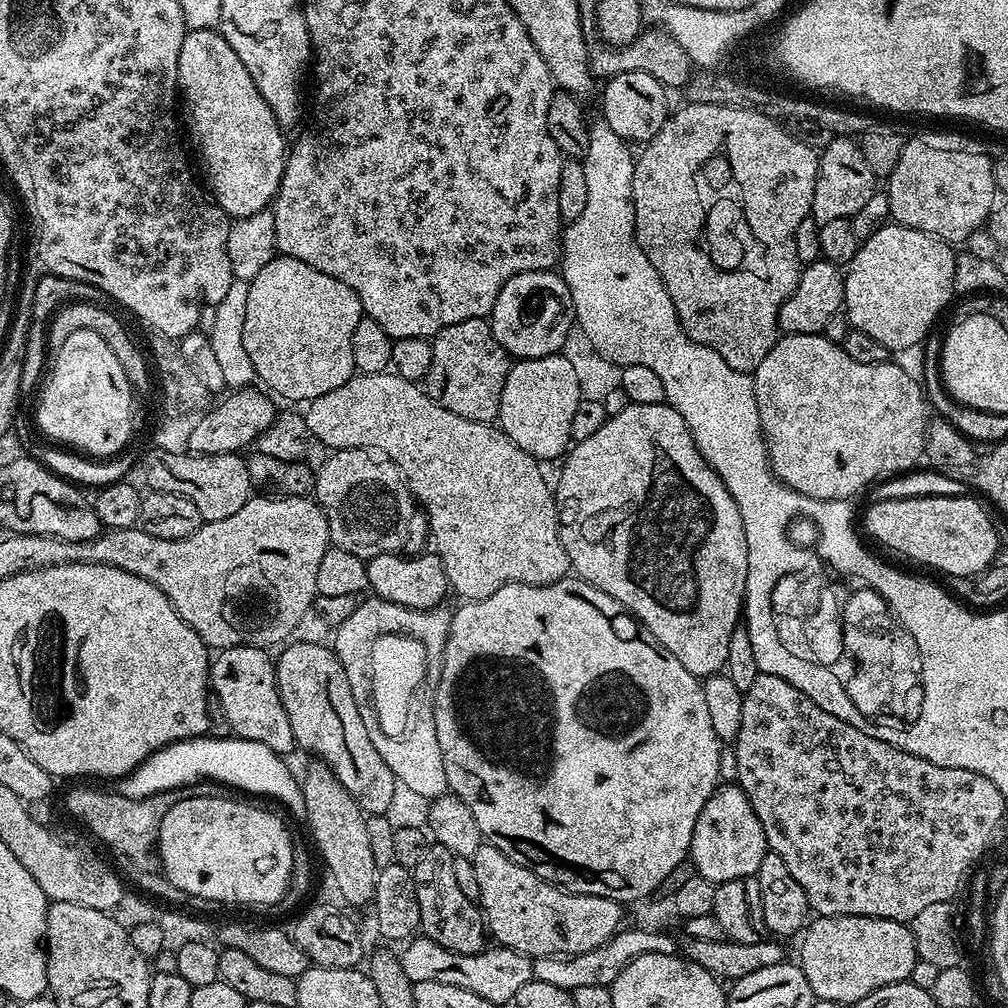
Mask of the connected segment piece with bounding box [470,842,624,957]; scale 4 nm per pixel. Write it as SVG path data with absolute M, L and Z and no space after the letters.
M482 842L470 859L474 866L474 875L478 878L478 903L484 914L486 928L499 947L513 948L515 952L524 952L530 957L565 954L573 956L602 946L621 931L620 919L624 912L620 909L623 907L615 900L601 896L578 896L563 888L557 888L555 884L538 878L538 874L534 874L526 866L506 858L502 850L487 842Z

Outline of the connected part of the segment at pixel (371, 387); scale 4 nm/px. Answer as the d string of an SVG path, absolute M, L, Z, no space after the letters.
M395 371L387 372L366 372L363 374L353 374L346 383L338 386L338 390L330 390L330 394L322 394L322 398L314 398L308 405L308 412L303 413L304 421L308 427L309 437L313 440L320 440L329 450L338 448L377 448L388 455L404 479L408 482L408 487L415 499L424 507L424 512L428 515L428 524L432 527L432 540L436 543L435 555L440 557L442 566L446 570L449 589L453 593L457 592L461 601L481 600L490 598L494 590L498 590L507 584L553 584L565 579L569 575L570 565L568 555L560 541L560 521L556 515L556 497L553 489L544 481L544 476L540 473L541 465L526 450L522 450L500 431L499 427L492 424L474 422L470 418L458 418L458 414L450 414L438 402L434 402L428 397L427 391L419 383L407 380L396 375Z

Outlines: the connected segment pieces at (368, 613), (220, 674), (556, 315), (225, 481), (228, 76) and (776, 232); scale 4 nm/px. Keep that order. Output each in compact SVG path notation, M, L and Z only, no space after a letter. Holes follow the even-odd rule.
M369 595L361 599L360 605L334 630L336 644L334 651L338 662L342 662L342 670L346 670L346 682L350 682L350 694L354 694L354 702L358 706L358 714L362 714L362 723L366 726L366 734L370 734L370 742L382 754L382 762L390 766L390 770L396 775L397 781L404 784L416 796L425 796L425 801L431 802L438 796L448 792L446 782L446 766L442 766L442 760L436 756L442 756L442 750L436 743L436 727L431 715L424 714L420 721L417 719L411 725L410 731L398 743L397 737L387 736L372 711L372 698L370 695L370 673L368 671L368 655L374 642L386 634L402 632L405 636L418 638L426 646L426 650L432 651L432 680L439 684L442 674L442 662L444 661L444 647L448 641L448 631L452 621L452 612L447 607L428 608L427 610L414 610L406 606L398 606L396 602L386 602L380 596ZM417 723L417 724L416 724ZM396 744L400 744L396 748Z
M234 646L215 653L210 664L210 688L220 699L222 715L228 719L233 733L243 740L260 742L274 750L278 755L287 757L288 752L297 751L298 745L294 738L294 730L290 730L290 718L286 718L286 706L282 706L282 698L276 685L276 666L273 657L262 648L254 646Z
M552 270L514 274L504 283L498 298L494 302L490 313L490 323L494 338L498 338L500 345L508 351L509 357L516 360L533 360L543 356L557 355L563 349L560 347L567 342L572 328L574 332L574 325L576 324L576 313L572 311L570 290L566 286L563 275Z
M152 450L144 464L144 476L148 479L148 488L158 492L182 494L198 506L201 521L230 518L253 495L252 479L248 473L248 461L235 452L197 456L187 450L172 453Z
M215 28L206 30L188 30L184 33L182 50L178 50L178 92L182 104L188 107L188 132L192 135L192 144L200 155L200 164L208 171L207 191L211 199L229 218L245 220L265 211L276 199L276 191L280 189L280 179L284 173L286 159L286 140L282 133L282 125L276 120L272 108L258 94L258 86L254 86L254 78L250 78L250 70L234 54L230 42Z
M685 103L684 108L680 108L669 115L668 121L662 126L662 130L658 134L654 134L654 138L647 141L643 145L644 148L635 157L636 165L634 166L634 174L632 175L632 205L634 206L634 222L636 223L636 241L642 246L642 250L646 254L646 258L650 258L650 266L654 266L654 270L658 270L658 274L662 278L662 282L666 286L666 290L670 294L670 298L674 302L674 310L678 314L680 324L684 328L684 333L694 342L698 342L702 346L710 346L710 350L714 350L714 354L722 354L722 358L730 366L734 366L734 370L755 373L756 367L762 362L762 358L766 358L766 354L770 354L770 350L775 346L778 337L781 335L780 330L780 311L782 310L782 302L786 302L786 298L790 298L790 294L794 290L794 286L798 286L798 278L800 277L800 269L802 267L796 247L794 246L794 238L798 234L798 226L802 226L804 220L809 219L812 215L812 199L814 198L814 186L818 178L818 166L820 158L817 149L812 149L804 140L799 140L796 136L791 136L787 132L783 123L766 118L766 114L758 114L755 110L734 110L730 106L710 106L709 104L690 104Z

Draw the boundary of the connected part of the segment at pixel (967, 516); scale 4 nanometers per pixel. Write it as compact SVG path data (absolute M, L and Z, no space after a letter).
M972 494L963 496L912 496L908 500L869 503L864 524L880 544L892 552L937 568L949 576L973 576L992 567L996 556L996 528L988 512Z

